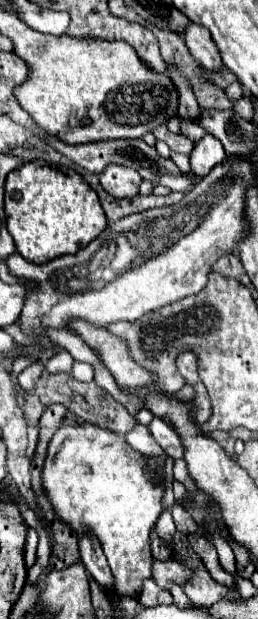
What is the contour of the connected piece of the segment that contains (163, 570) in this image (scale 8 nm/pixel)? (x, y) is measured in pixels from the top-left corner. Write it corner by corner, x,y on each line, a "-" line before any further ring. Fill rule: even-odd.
171,554
171,558
167,562
159,562
153,560
153,576
151,576
159,588
169,590
171,582
177,582
179,586
183,586
189,578
191,578
191,570
185,568
183,564
179,564
175,560
175,554

